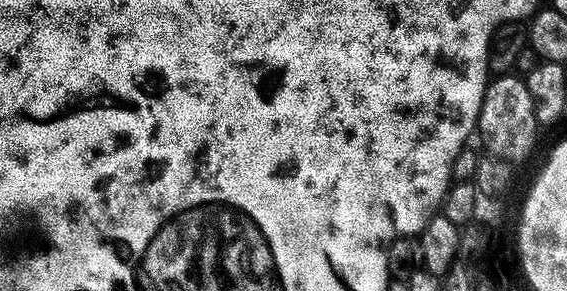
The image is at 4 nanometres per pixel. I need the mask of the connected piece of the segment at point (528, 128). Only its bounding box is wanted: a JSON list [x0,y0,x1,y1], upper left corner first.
[476,75,539,162]

